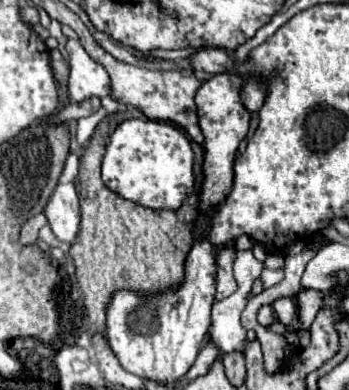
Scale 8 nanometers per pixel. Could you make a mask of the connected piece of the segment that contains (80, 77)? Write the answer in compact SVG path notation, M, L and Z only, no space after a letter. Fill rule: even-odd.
M68 40L66 50L70 54L70 102L82 102L92 96L104 98L110 92L110 80L104 68L86 54L78 40Z

